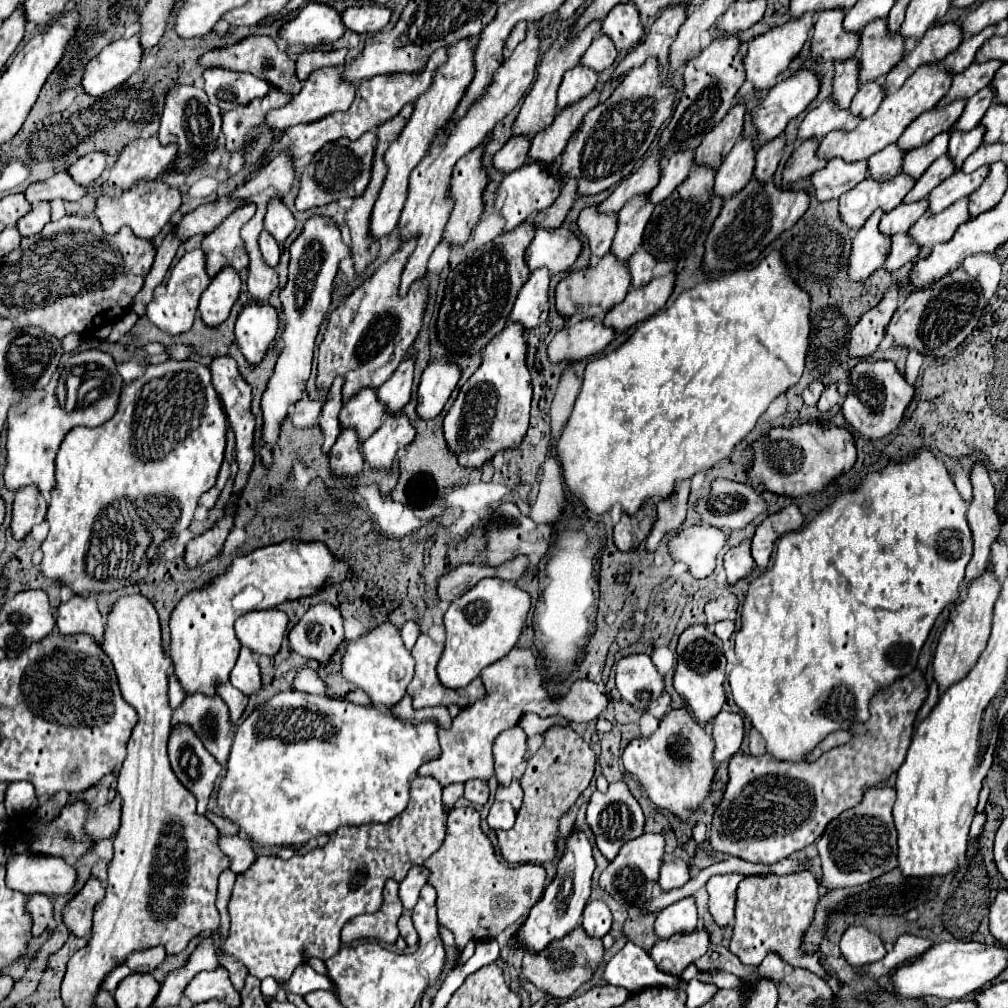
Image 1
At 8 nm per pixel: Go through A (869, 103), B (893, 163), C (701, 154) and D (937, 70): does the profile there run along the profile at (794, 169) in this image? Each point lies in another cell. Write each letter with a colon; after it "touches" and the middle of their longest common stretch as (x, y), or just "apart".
A: apart
B: apart
C: apart
D: touches (818, 154)

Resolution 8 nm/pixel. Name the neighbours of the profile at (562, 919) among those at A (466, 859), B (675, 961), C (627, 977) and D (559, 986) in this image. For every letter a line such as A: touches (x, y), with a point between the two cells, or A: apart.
A: touches (532, 906)
B: apart
C: apart
D: touches (552, 940)

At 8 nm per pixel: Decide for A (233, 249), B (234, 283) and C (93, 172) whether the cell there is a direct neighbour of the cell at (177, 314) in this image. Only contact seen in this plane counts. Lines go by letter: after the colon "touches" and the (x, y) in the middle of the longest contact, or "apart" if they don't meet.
A: touches (204, 263)
B: touches (202, 294)
C: apart

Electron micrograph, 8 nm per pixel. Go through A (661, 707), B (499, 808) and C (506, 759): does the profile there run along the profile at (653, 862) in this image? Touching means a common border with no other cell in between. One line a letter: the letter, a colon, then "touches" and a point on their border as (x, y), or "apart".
A: apart
B: apart
C: apart

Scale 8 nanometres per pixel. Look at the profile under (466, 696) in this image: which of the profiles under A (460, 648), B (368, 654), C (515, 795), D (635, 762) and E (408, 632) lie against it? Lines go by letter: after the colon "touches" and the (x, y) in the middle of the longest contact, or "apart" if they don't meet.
A: touches (442, 683)
B: touches (413, 671)
C: apart
D: apart
E: touches (415, 642)

